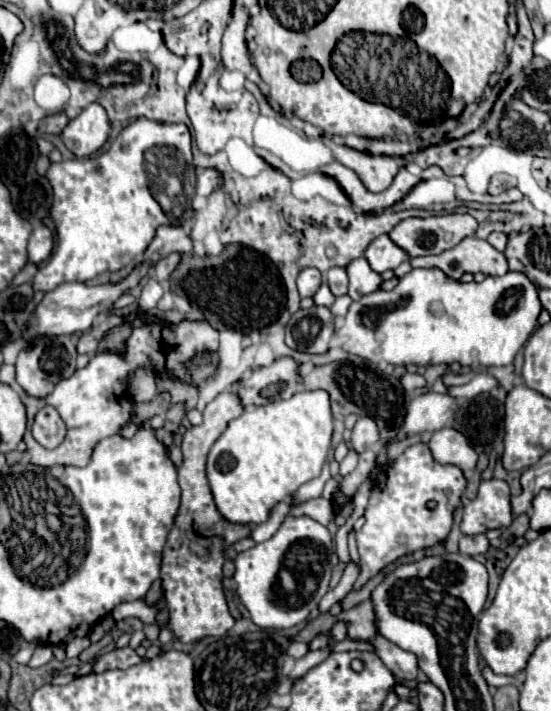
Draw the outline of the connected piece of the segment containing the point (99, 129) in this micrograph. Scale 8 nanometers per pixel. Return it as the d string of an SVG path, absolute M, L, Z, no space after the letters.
M100 104L86 106L68 126L62 130L64 146L78 158L96 152L110 134L110 122L106 110Z

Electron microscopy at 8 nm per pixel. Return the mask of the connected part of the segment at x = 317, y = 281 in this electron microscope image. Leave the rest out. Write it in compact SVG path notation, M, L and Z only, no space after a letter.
M304 268L300 274L298 274L298 292L302 298L306 296L314 296L316 290L320 288L324 276L316 270L316 268Z

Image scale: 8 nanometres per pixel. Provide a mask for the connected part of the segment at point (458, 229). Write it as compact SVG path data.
M470 214L406 218L390 232L390 238L410 256L424 256L454 248L460 240L474 234L476 228L478 222Z

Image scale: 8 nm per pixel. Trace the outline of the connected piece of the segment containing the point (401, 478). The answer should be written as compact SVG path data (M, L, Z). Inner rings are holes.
M424 442L408 446L392 462L386 480L372 488L372 496L364 512L366 522L356 532L360 576L354 584L354 590L360 590L374 574L384 570L398 558L446 540L452 528L452 508L448 504L448 490L450 486L460 486L460 482L466 482L462 470L454 464L438 464L432 458L428 444ZM428 500L434 500L438 506L434 510L428 510Z

